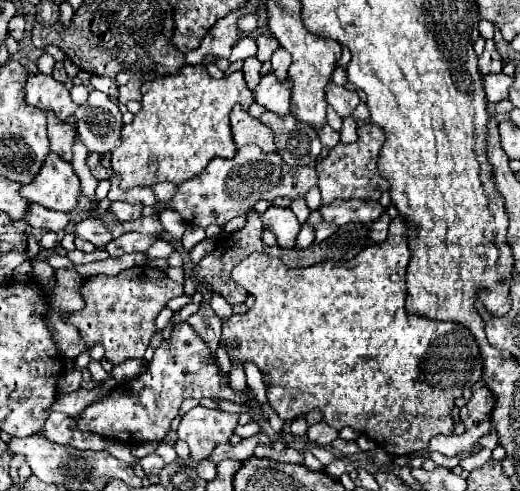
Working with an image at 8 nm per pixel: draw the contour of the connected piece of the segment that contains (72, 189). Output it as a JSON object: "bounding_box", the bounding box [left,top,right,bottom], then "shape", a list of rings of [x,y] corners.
{"bounding_box":[20,152,80,212],"shape":[[[50,152],[40,176],[36,176],[32,184],[22,186],[20,194],[44,208],[72,212],[80,198],[80,178],[70,162],[60,160],[60,156]]]}

